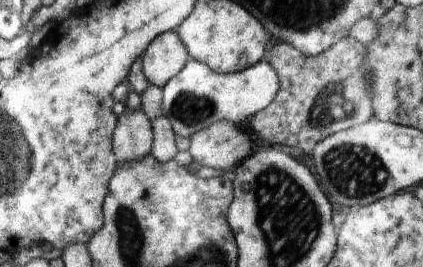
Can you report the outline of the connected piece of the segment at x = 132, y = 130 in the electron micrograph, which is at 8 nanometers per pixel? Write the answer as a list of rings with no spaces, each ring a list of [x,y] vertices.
[[[126,105],[124,111],[118,115],[116,126],[112,135],[112,150],[119,164],[134,162],[150,153],[154,135],[152,125],[141,108],[129,109]]]

